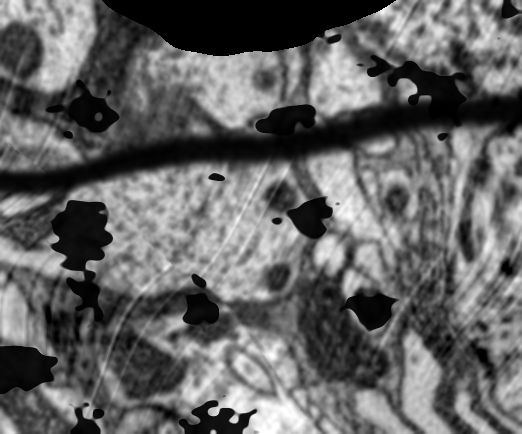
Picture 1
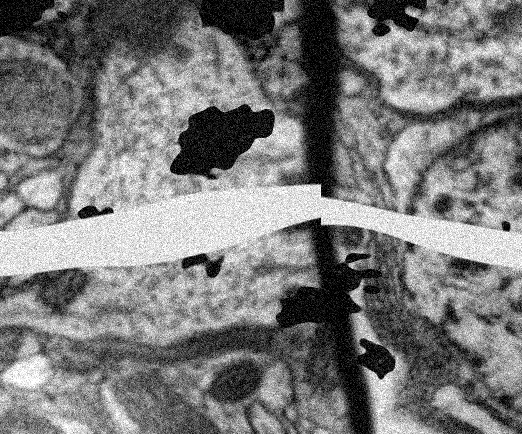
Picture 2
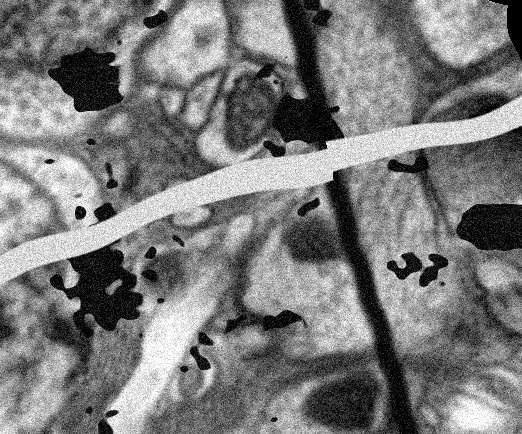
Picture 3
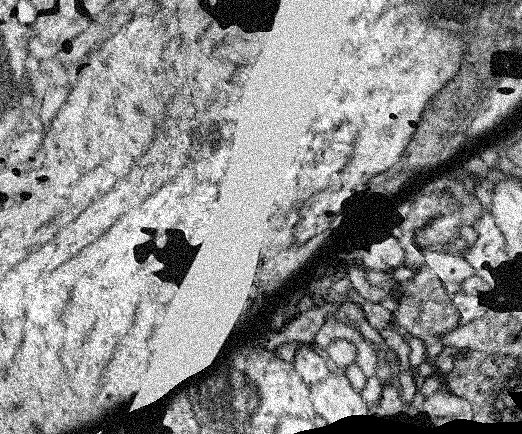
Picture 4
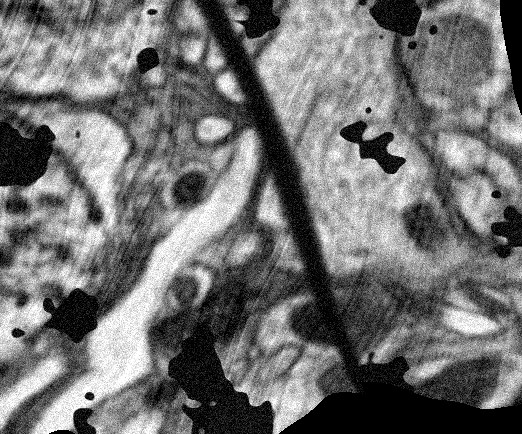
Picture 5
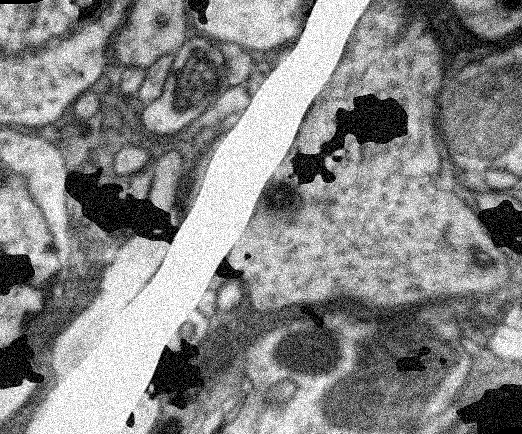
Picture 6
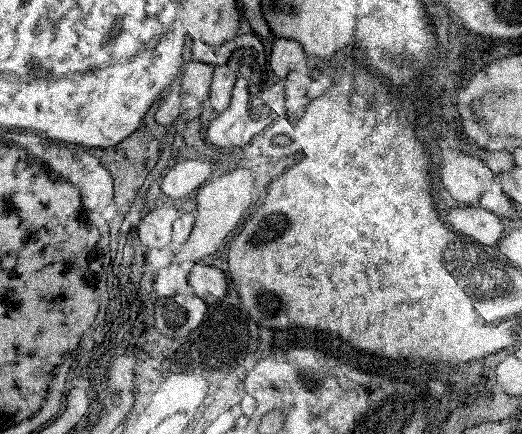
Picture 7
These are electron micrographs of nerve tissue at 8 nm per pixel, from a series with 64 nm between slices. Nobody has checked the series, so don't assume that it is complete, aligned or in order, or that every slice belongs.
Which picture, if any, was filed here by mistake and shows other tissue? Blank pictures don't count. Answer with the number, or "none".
4

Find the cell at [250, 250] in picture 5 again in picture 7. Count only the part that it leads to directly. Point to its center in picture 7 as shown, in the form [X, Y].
[212, 286]

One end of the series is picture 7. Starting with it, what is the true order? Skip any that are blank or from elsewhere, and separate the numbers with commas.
7, 1, 2, 5, 6, 3

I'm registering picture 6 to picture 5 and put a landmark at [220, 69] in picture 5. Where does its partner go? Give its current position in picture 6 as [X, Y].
[153, 98]

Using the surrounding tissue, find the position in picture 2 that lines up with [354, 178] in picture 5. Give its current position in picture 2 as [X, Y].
[115, 197]

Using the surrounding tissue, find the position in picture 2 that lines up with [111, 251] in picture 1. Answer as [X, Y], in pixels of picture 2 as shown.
[138, 312]

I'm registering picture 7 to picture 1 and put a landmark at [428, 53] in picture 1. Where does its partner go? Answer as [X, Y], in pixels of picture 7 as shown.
[146, 22]

